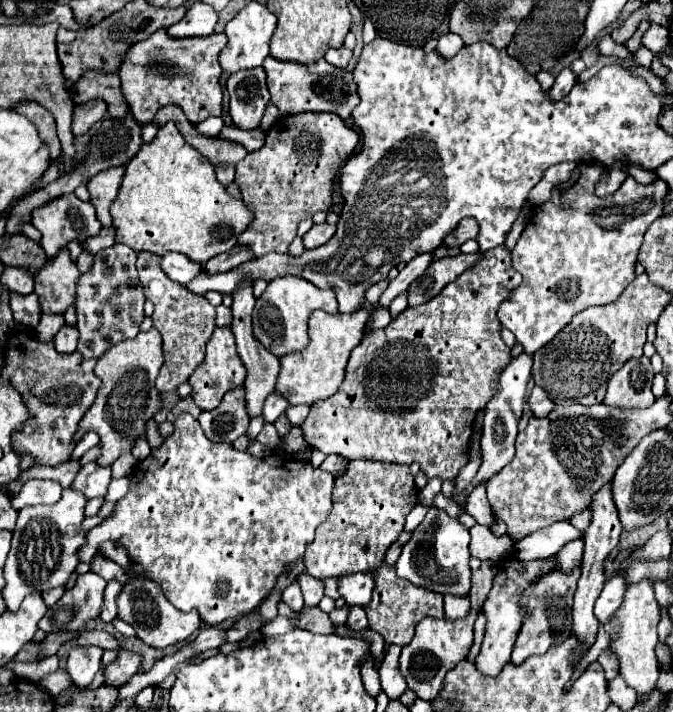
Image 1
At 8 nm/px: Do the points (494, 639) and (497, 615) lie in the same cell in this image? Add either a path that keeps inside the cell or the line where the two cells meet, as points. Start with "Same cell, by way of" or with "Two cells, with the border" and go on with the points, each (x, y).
Same cell, by way of (496, 627)

